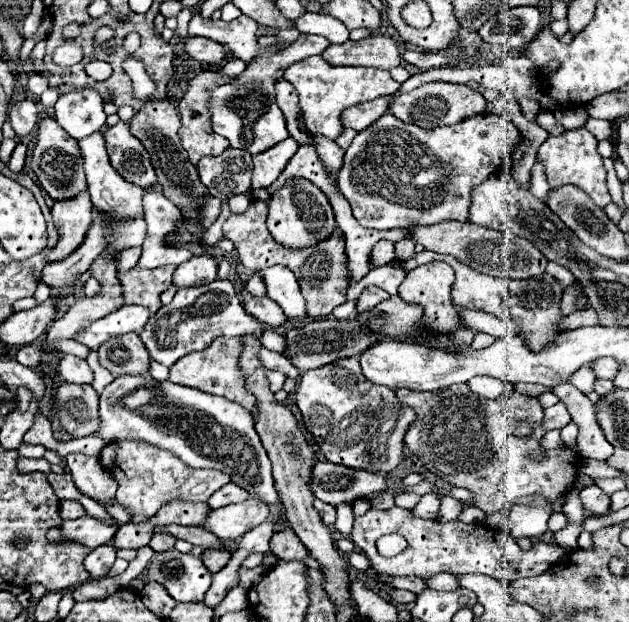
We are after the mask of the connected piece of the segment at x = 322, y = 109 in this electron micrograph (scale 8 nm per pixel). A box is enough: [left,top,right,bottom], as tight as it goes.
[285,56,401,140]

